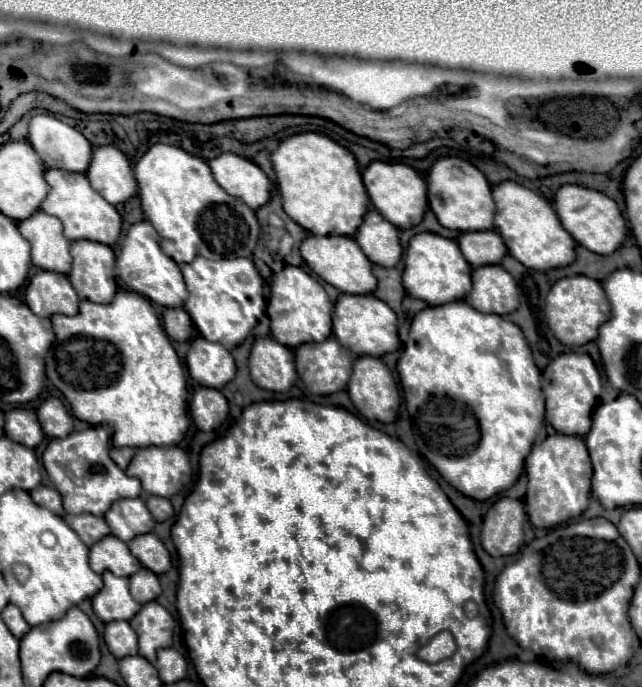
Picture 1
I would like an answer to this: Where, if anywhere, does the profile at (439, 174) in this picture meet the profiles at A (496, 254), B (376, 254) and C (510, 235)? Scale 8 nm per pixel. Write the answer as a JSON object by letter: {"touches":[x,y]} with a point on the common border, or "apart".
{"A":{"touches":[478,231]},"B":"apart","C":{"touches":[495,207]}}

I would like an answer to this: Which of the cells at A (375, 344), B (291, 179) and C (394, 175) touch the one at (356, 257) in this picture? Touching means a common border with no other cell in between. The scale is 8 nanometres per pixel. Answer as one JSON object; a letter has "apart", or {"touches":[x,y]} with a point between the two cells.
{"A":{"touches":[356,294]},"B":{"touches":[330,234]},"C":"apart"}

